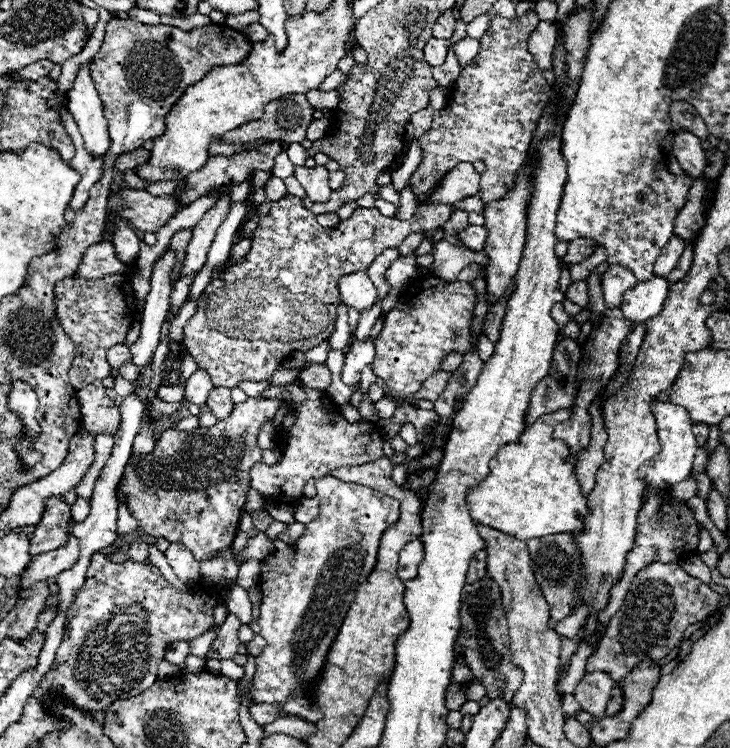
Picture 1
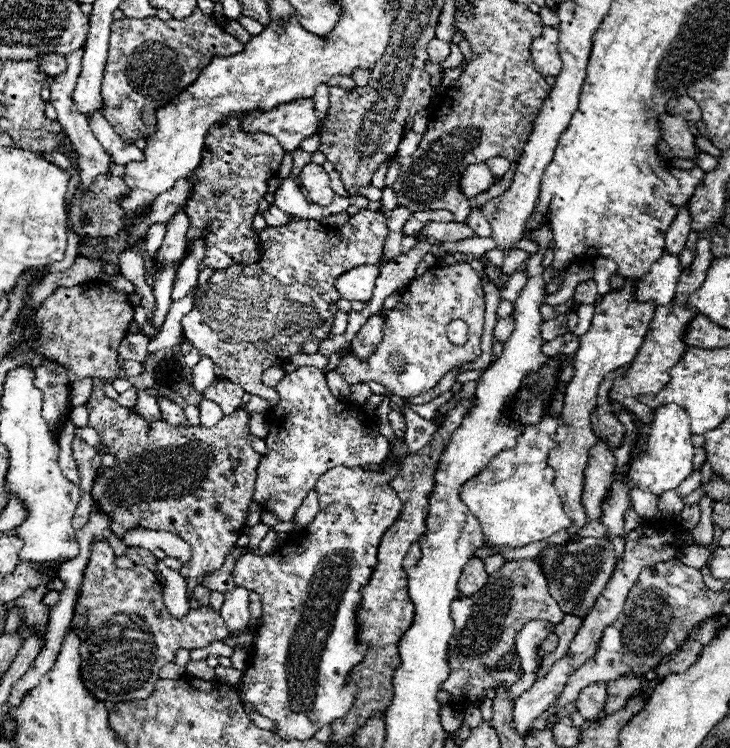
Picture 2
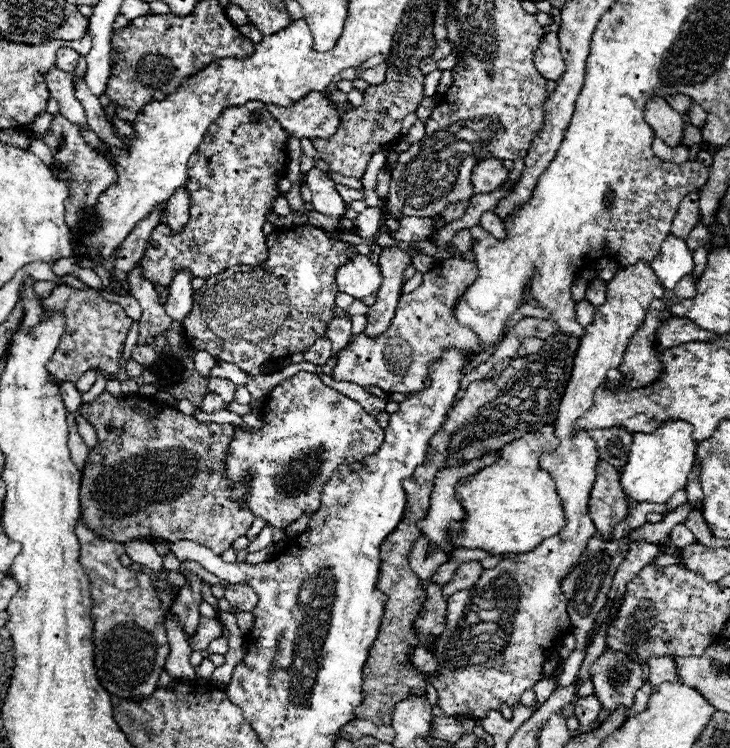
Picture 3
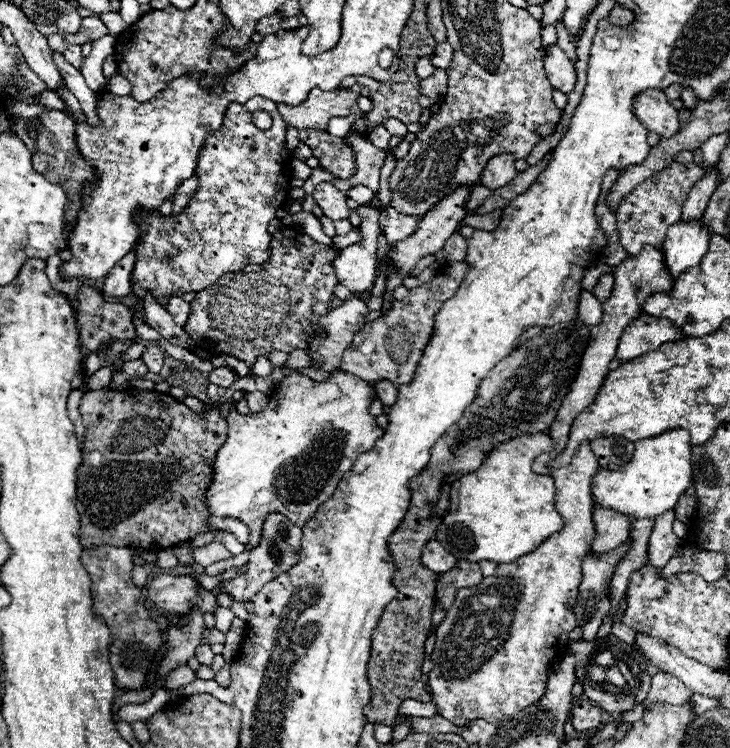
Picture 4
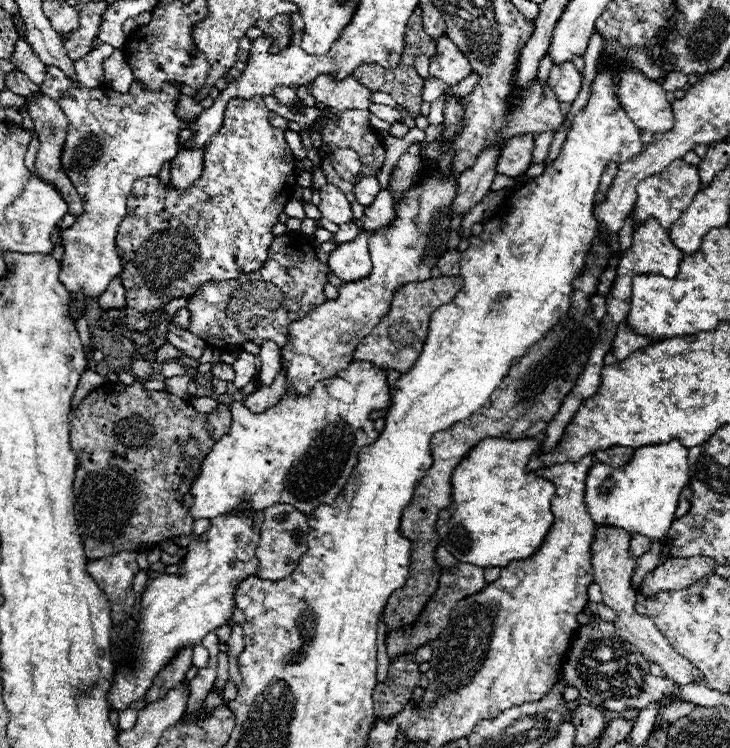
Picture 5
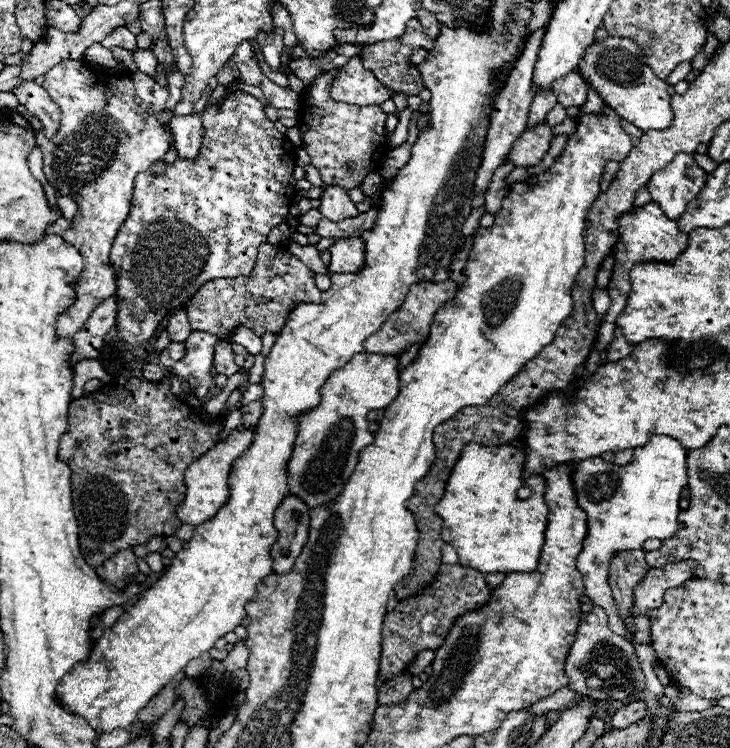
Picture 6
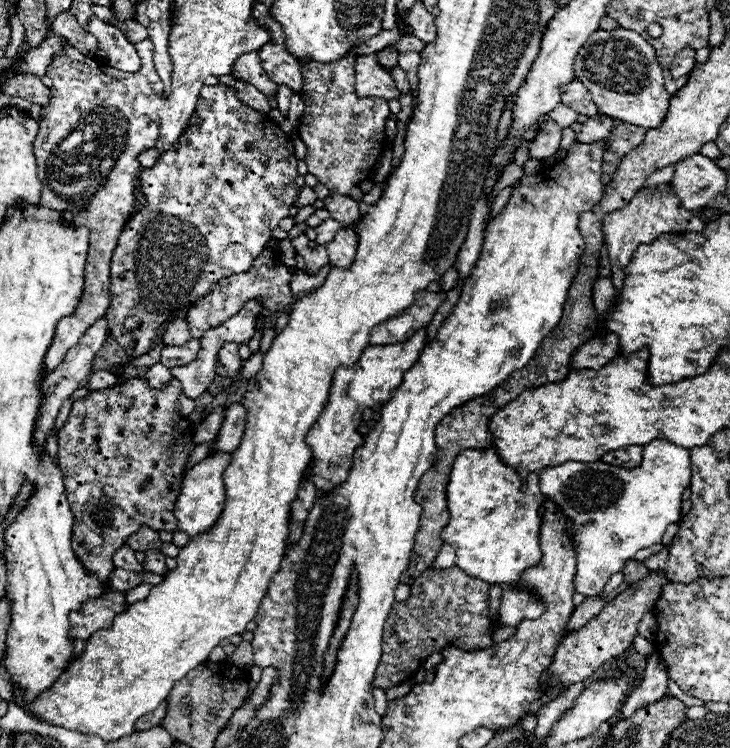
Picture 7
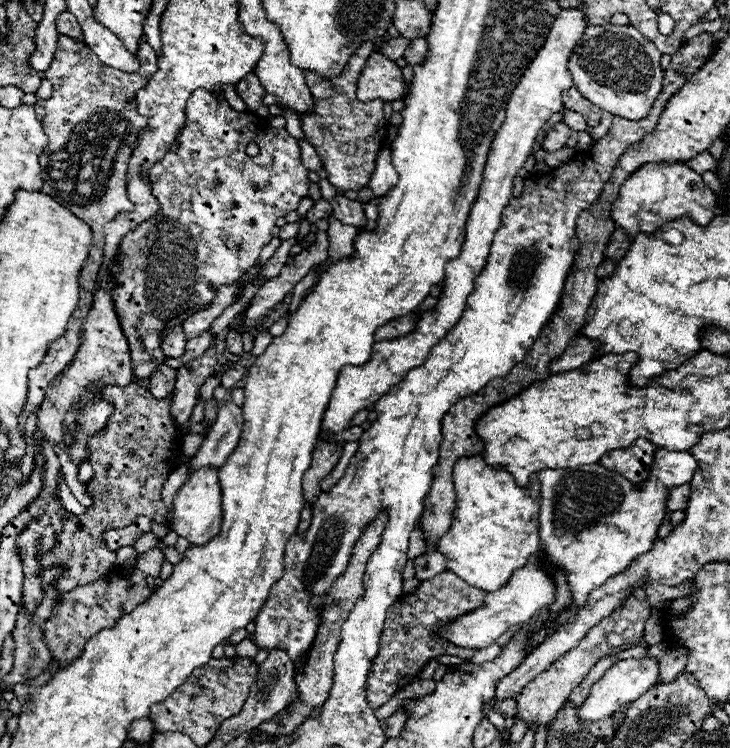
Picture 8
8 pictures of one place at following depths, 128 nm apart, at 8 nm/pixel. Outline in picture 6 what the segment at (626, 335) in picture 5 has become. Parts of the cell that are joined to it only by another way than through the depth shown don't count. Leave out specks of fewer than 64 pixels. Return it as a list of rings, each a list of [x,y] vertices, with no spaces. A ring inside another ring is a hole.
[[[616,330],[612,344],[608,344],[608,348],[606,348],[606,352],[608,352],[608,362],[616,362],[616,360],[622,360],[622,358],[630,356],[630,354],[634,352],[634,348],[636,348],[636,346],[634,346],[634,344],[628,344],[628,342],[624,340],[624,334],[622,334],[620,330]]]

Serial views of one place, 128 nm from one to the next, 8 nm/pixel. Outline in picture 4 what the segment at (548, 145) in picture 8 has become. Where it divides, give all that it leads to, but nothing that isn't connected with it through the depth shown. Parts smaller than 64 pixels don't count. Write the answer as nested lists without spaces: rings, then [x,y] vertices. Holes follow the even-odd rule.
[[[498,154],[484,166],[480,174],[480,186],[486,188],[500,188],[506,186],[518,172],[514,170],[514,158],[510,154]]]

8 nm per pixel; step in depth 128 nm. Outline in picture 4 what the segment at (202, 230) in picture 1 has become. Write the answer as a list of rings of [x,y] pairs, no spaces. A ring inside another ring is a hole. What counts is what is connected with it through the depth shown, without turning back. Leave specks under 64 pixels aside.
[[[172,294],[168,298],[166,310],[172,314],[174,322],[180,324],[180,326],[184,326],[186,320],[188,320],[188,316],[190,316],[190,304],[186,300],[182,300],[182,296],[178,296],[178,294]]]

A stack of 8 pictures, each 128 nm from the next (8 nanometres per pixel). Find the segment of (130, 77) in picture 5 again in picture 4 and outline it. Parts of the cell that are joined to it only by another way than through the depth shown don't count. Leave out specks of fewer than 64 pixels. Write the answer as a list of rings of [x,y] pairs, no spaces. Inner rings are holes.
[[[116,72],[108,80],[108,90],[116,96],[126,96],[126,94],[130,94],[130,82],[126,82],[126,78],[120,72]]]

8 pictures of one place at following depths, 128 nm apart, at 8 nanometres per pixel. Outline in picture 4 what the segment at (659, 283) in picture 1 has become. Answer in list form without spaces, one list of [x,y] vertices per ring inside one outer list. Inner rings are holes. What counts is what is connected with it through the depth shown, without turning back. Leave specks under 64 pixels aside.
[[[700,220],[676,222],[668,228],[662,250],[664,264],[672,280],[676,280],[688,268],[700,264],[702,256],[708,250],[708,238],[708,230],[702,228]]]

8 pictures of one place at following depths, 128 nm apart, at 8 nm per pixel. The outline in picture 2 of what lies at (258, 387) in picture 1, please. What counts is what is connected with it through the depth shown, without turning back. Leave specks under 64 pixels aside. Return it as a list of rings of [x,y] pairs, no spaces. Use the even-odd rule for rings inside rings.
[[[273,366],[264,371],[262,381],[266,386],[273,386],[272,388],[274,388],[285,374],[286,373],[281,366]]]

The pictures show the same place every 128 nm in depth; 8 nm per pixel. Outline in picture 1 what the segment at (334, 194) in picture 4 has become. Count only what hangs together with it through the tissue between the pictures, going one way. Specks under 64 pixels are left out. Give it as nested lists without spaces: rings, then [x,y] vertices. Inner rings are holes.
[[[296,166],[294,168],[294,178],[302,184],[306,190],[306,196],[312,202],[326,202],[330,198],[330,186],[328,186],[328,170],[324,166]]]

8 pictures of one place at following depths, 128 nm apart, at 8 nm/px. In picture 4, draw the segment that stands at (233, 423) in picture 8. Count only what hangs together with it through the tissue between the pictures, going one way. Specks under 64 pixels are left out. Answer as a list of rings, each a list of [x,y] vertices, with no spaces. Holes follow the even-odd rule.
[[[294,350],[294,352],[290,352],[290,358],[288,358],[288,362],[286,362],[286,366],[288,368],[306,368],[306,366],[310,366],[312,362],[310,362],[310,354],[306,352],[306,350]],[[250,392],[246,400],[248,400],[250,412],[262,412],[268,404],[268,396],[264,392]]]

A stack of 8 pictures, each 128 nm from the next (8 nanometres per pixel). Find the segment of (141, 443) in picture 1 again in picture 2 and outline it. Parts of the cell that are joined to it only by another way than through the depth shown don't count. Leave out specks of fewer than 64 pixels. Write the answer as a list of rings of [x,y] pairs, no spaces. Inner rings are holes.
[[[198,286],[192,288],[192,292],[178,302],[172,302],[172,308],[166,316],[166,322],[162,324],[162,330],[154,336],[154,340],[150,340],[148,344],[148,354],[154,354],[162,348],[170,348],[185,342],[184,334],[182,334],[182,316],[188,314],[194,308],[194,300],[196,300],[196,292]],[[138,390],[138,398],[136,398],[136,410],[138,414],[142,414],[146,418],[148,424],[162,420],[162,412],[158,408],[158,400],[150,394],[146,394],[146,390]]]

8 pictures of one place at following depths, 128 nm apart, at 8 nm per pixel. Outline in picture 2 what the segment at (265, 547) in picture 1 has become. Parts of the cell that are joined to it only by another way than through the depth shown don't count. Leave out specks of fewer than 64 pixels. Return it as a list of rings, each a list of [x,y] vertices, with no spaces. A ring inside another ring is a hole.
[[[234,548],[234,550],[230,552],[230,556],[226,558],[224,566],[218,568],[216,572],[212,572],[210,578],[206,578],[202,584],[204,584],[206,588],[218,590],[218,592],[228,592],[228,590],[236,588],[234,578],[232,578],[232,572],[234,572],[234,564],[236,564],[236,560],[238,560],[240,556],[244,556],[244,548]]]

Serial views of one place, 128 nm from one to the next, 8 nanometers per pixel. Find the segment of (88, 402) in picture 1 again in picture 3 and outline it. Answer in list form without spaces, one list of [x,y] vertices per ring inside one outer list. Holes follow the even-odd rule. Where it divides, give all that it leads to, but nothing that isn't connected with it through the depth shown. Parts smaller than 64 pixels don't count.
[[[102,392],[92,404],[80,406],[80,414],[96,428],[96,434],[98,434],[98,446],[94,450],[90,450],[90,456],[88,456],[84,474],[82,474],[82,486],[80,486],[82,518],[84,518],[86,526],[90,530],[94,530],[98,536],[104,536],[106,540],[120,542],[120,544],[126,544],[132,540],[150,540],[150,542],[154,542],[154,540],[194,540],[206,548],[212,548],[212,552],[222,556],[222,552],[228,550],[236,538],[240,538],[248,532],[254,516],[248,506],[240,504],[240,498],[244,498],[250,492],[250,486],[244,482],[234,484],[226,478],[226,456],[228,456],[230,442],[234,440],[234,426],[232,424],[216,424],[216,422],[198,424],[192,416],[182,414],[178,410],[170,410],[166,406],[160,406],[154,398],[146,398],[146,396],[116,398],[108,392]],[[184,572],[184,576],[186,576],[186,586],[180,588],[176,602],[172,604],[172,612],[178,616],[178,622],[182,624],[184,632],[194,634],[198,626],[198,618],[200,618],[198,606],[202,602],[202,596],[200,596],[202,578],[190,572]]]

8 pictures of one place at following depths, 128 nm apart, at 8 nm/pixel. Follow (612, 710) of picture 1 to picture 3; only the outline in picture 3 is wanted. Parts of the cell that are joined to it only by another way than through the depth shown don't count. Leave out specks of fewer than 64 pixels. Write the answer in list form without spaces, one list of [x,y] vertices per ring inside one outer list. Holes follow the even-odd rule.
[[[604,652],[592,664],[594,692],[608,710],[616,710],[618,706],[632,706],[634,694],[642,688],[644,682],[642,666],[630,660],[624,652]]]

